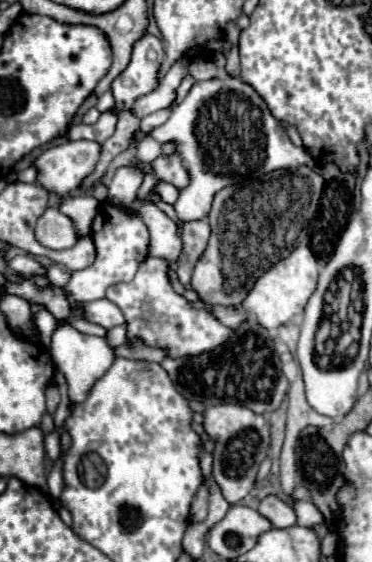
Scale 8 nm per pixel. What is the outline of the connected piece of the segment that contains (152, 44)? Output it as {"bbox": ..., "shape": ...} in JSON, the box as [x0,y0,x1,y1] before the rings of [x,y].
{"bbox":[111,33,163,109],"shape":[[[145,33],[135,41],[131,61],[125,71],[113,79],[111,91],[119,109],[131,109],[137,97],[157,89],[159,61],[163,61],[163,43],[155,35]]]}

